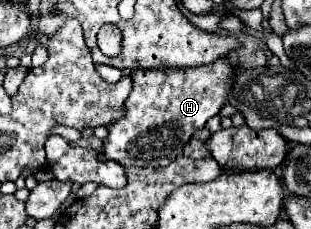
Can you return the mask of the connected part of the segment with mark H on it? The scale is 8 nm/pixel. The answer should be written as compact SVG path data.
M228 57L214 61L210 65L192 67L192 69L134 69L132 71L132 93L126 99L124 115L108 127L108 139L100 153L102 159L114 159L116 163L144 165L144 167L164 167L182 155L182 147L188 143L192 133L206 125L206 121L220 113L226 103L228 89L232 89L232 63Z

